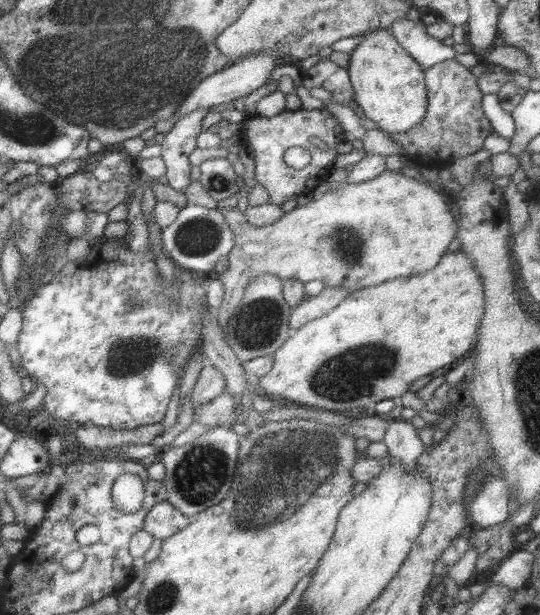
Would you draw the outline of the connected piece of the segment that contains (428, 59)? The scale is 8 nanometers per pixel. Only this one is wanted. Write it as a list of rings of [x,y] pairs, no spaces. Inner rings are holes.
[[[405,16],[396,18],[388,26],[388,30],[404,48],[406,54],[424,70],[438,62],[454,59],[456,56],[456,51],[451,46],[446,46],[437,38],[428,36],[426,26],[419,19],[414,22],[406,19]]]

